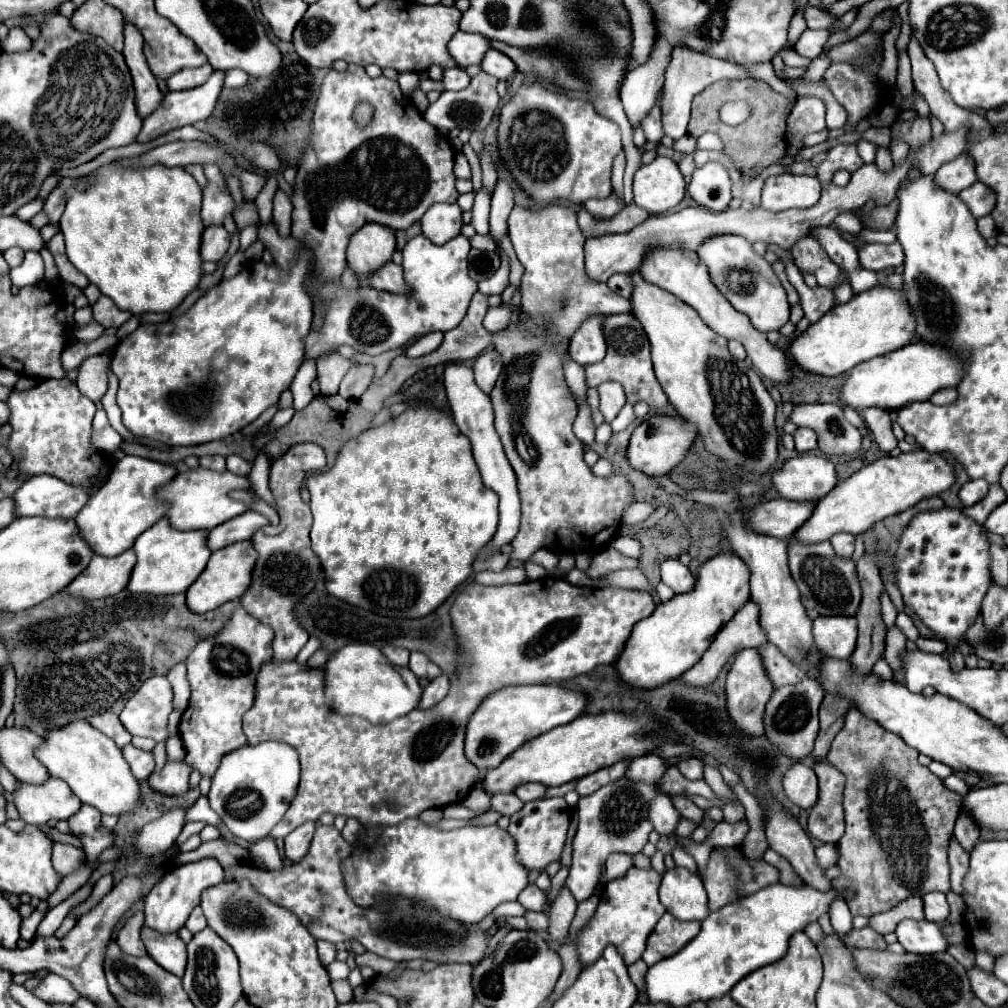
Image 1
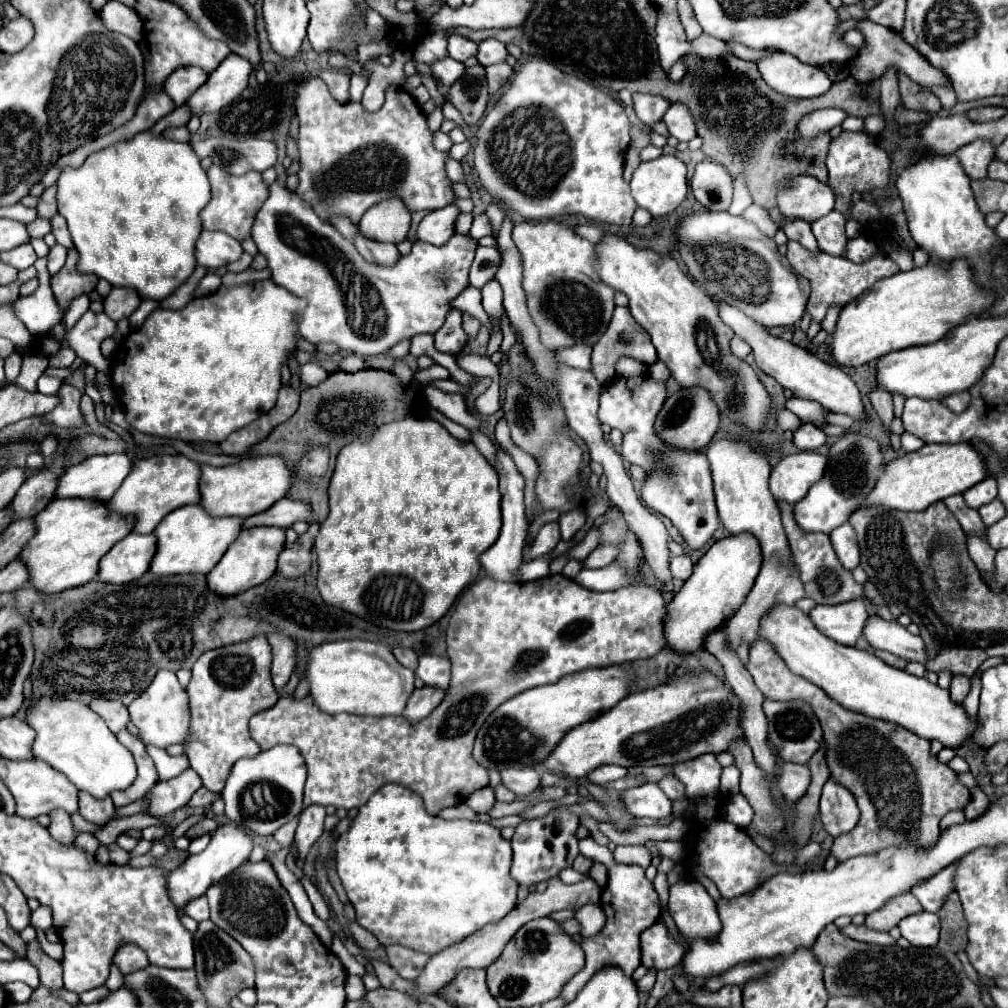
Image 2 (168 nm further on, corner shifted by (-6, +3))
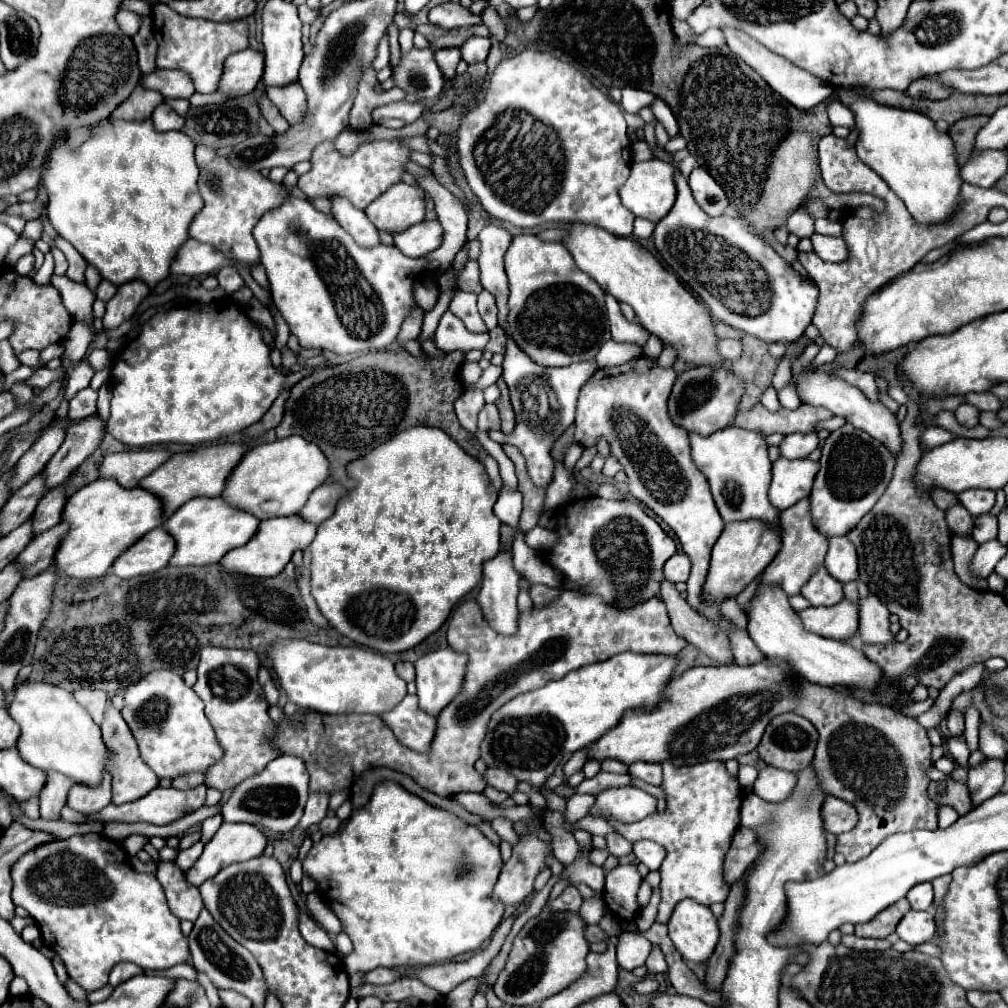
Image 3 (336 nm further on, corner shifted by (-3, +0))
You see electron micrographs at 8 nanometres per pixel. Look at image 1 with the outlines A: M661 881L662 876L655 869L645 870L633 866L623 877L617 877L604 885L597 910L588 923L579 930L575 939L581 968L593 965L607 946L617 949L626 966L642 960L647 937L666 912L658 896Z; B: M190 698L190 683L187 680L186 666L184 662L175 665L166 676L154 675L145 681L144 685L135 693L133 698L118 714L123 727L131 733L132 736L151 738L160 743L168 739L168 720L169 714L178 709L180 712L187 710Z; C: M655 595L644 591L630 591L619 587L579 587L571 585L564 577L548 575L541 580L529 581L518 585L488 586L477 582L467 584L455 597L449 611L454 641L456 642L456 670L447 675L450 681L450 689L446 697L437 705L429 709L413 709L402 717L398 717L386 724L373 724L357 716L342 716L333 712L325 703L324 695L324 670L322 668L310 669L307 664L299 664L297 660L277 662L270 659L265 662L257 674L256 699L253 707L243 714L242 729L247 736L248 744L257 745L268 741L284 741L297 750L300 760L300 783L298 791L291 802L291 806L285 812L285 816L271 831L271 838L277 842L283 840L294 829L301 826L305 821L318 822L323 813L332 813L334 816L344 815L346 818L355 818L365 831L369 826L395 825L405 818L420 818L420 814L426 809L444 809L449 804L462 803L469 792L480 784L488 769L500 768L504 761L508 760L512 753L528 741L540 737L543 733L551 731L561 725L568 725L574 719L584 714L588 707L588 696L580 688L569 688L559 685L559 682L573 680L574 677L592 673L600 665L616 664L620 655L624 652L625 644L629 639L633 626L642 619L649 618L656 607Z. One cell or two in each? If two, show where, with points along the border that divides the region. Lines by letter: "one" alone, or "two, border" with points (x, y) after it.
A: one
B: two, border (166, 676), (165, 678), (172, 690), (171, 703), (174, 708)
C: two, border (558, 684), (504, 686), (491, 692), (478, 705), (465, 726), (463, 751), (483, 774)

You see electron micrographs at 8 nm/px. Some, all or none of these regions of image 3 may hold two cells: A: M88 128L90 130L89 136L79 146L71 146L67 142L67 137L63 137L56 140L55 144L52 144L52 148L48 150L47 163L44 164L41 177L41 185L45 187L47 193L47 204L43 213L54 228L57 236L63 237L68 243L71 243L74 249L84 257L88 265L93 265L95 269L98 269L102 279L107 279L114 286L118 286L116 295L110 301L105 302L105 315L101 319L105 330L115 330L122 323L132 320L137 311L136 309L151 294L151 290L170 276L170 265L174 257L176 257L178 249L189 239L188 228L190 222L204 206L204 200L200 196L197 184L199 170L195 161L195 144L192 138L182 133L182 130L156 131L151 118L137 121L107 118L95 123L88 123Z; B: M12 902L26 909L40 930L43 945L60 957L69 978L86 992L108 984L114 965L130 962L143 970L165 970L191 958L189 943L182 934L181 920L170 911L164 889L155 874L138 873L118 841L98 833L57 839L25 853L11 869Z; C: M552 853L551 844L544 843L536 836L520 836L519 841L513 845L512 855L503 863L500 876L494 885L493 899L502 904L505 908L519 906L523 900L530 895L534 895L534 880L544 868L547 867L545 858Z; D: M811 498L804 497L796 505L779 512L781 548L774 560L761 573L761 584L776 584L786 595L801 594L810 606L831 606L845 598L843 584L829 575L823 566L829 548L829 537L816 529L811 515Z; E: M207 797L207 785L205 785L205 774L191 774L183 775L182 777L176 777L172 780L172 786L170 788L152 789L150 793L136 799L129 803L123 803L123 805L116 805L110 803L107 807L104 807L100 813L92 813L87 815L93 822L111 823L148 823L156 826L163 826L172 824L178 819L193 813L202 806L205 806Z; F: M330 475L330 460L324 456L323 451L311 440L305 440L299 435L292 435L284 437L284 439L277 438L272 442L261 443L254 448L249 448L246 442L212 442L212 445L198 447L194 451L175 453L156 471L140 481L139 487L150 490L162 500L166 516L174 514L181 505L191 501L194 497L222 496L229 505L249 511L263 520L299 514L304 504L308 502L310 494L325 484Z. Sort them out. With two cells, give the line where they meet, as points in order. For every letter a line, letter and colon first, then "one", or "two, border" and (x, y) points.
A: two, border (118, 286), (123, 282), (141, 279), (151, 289)
B: one
C: one
D: two, border (822, 566), (801, 587), (801, 593)
E: two, border (204, 784), (196, 785), (187, 790), (180, 790), (172, 786)
F: two, border (249, 448), (231, 470), (221, 492), (222, 495)

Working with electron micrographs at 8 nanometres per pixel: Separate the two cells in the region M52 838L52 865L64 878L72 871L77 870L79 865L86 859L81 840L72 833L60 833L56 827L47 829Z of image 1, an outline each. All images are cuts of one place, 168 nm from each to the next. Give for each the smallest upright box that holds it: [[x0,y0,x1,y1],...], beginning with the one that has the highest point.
[[47,827,83,849],[52,842,85,878]]

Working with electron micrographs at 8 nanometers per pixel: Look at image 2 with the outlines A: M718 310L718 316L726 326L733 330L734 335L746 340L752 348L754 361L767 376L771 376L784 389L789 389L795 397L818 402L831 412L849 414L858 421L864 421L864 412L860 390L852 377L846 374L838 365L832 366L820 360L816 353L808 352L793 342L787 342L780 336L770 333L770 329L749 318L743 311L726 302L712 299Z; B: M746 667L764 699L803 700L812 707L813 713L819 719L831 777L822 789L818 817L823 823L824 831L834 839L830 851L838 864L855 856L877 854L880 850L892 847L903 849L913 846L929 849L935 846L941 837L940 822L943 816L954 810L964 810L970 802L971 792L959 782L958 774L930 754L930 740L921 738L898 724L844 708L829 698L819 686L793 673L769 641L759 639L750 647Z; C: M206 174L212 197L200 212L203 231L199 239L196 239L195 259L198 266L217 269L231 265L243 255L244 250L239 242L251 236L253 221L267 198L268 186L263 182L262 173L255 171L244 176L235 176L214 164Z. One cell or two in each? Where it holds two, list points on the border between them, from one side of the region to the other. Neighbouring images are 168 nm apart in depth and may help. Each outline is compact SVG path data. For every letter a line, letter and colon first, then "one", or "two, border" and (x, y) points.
A: one
B: two, border (831, 777), (852, 794), (859, 810), (856, 824), (849, 831), (833, 838)
C: two, border (203, 229), (222, 230), (239, 241)

